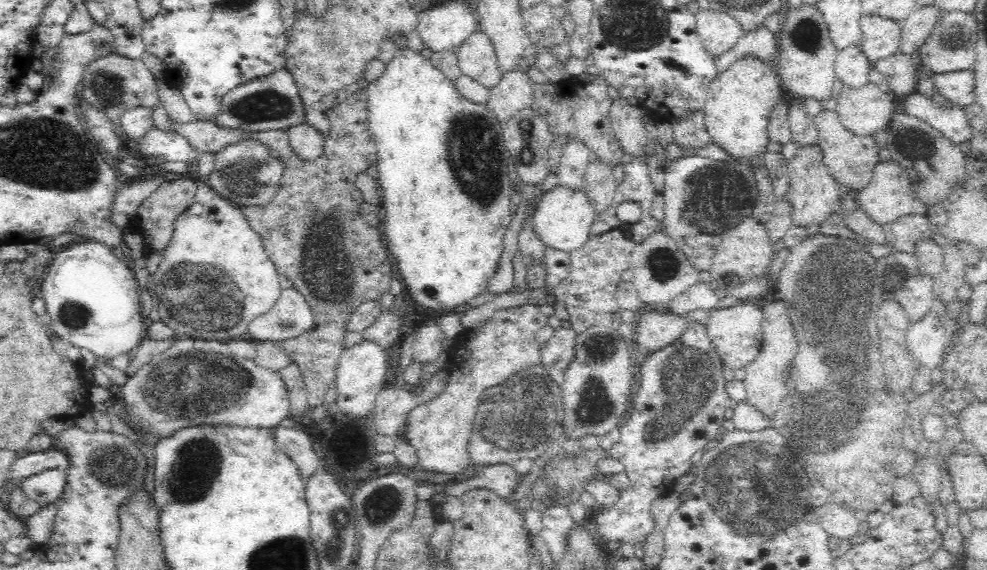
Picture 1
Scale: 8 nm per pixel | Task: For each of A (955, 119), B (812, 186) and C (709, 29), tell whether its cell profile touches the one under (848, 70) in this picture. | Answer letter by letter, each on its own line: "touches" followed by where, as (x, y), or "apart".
A: apart
B: apart
C: apart

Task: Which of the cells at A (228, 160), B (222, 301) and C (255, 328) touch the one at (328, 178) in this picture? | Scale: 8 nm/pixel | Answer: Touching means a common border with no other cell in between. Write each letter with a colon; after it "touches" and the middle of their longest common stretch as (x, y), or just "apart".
A: touches (263, 148)
B: touches (259, 240)
C: touches (310, 311)

